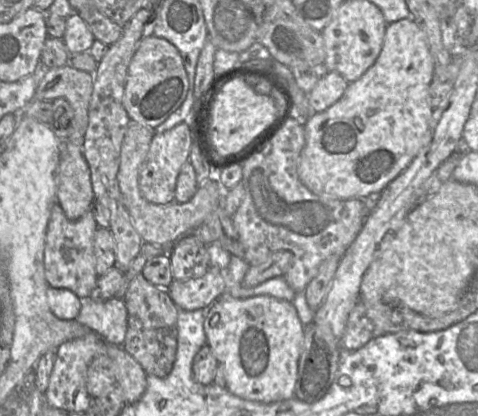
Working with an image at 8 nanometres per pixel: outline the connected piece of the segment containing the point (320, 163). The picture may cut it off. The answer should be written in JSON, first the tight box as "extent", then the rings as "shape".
{"extent":[298,17,434,199],"shape":[[[411,17],[388,24],[375,63],[357,81],[348,84],[336,103],[313,114],[304,124],[305,146],[298,165],[303,185],[316,195],[338,199],[366,199],[380,195],[425,146],[425,134],[433,112],[429,88],[434,69],[427,37]]]}

